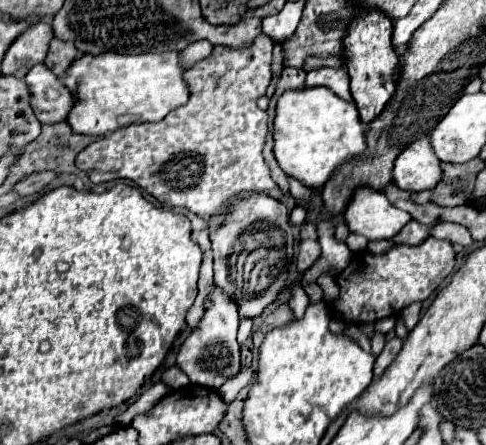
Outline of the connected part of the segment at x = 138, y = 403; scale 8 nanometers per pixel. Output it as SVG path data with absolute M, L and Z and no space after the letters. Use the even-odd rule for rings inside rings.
M162 383L152 385L152 387L150 387L148 391L144 391L144 393L142 393L142 395L140 395L140 397L138 397L122 415L116 417L116 423L122 425L122 427L128 427L134 415L144 413L144 411L150 411L150 409L152 409L168 391L170 391L170 389L168 389L166 385L162 385Z

